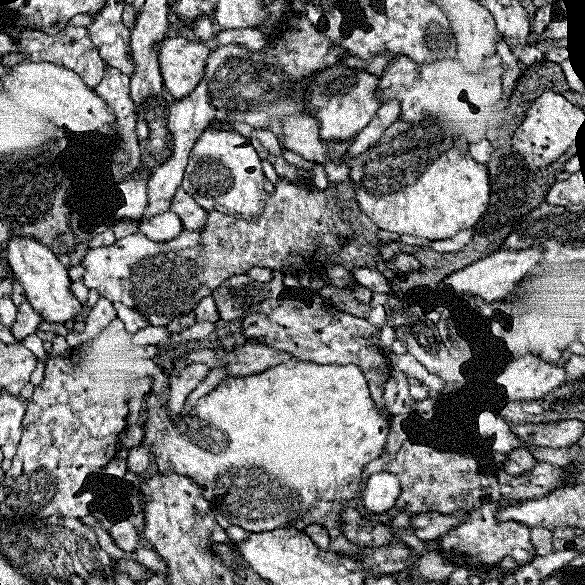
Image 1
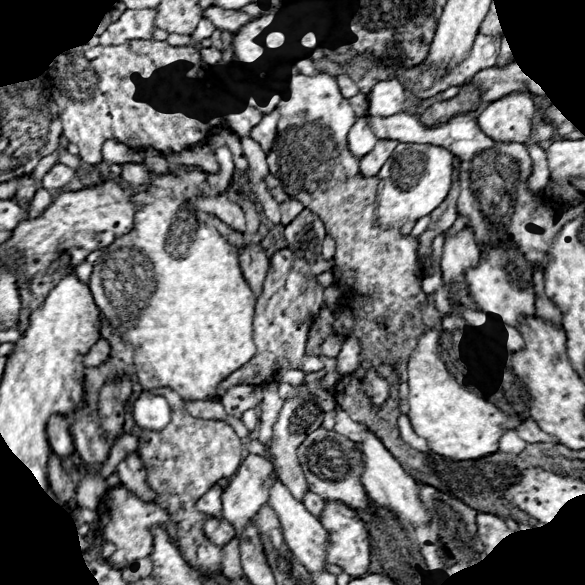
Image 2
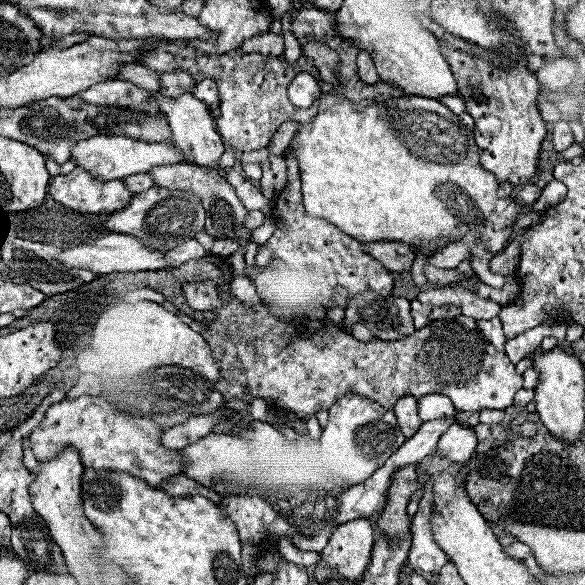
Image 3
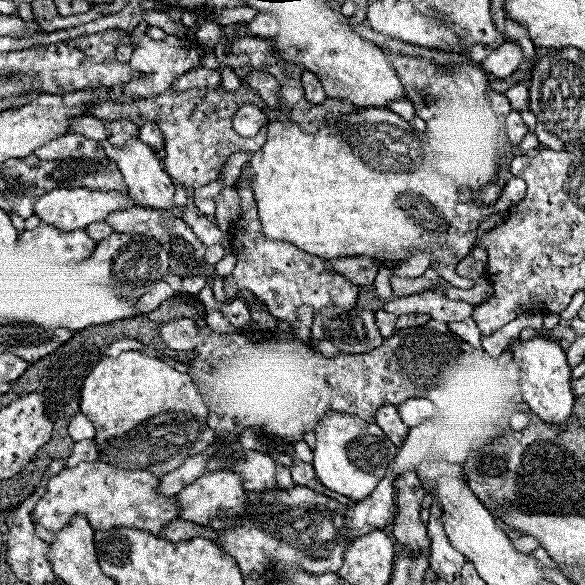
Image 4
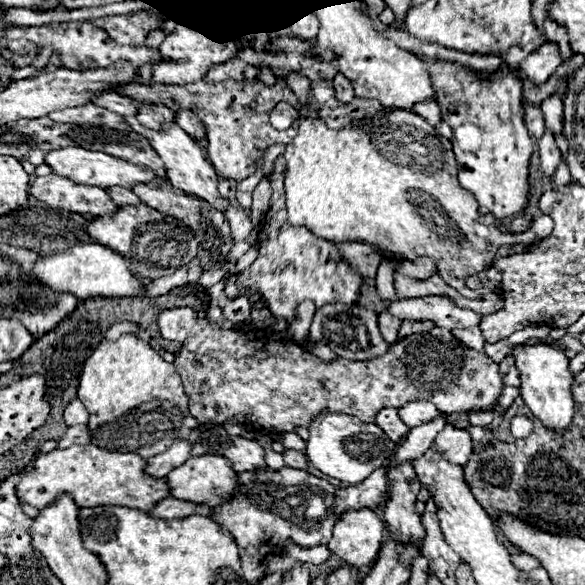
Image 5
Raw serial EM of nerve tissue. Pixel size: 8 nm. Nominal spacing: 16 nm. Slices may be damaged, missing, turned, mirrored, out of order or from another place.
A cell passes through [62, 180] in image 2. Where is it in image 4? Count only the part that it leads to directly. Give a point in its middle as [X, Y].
[516, 129]

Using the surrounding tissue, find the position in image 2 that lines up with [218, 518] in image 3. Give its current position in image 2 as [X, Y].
[554, 261]

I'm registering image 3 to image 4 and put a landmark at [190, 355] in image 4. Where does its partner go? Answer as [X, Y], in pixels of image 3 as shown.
[207, 316]

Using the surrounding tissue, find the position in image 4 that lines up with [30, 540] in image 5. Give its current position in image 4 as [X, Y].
[51, 567]

